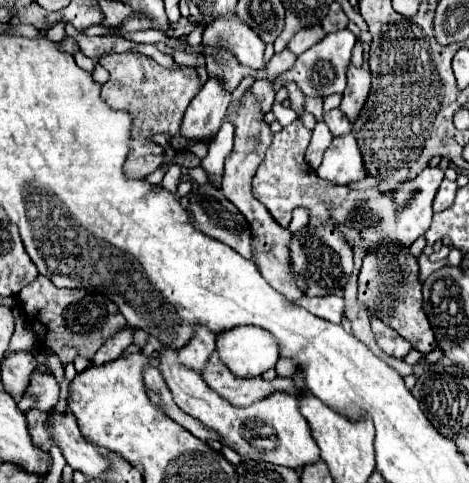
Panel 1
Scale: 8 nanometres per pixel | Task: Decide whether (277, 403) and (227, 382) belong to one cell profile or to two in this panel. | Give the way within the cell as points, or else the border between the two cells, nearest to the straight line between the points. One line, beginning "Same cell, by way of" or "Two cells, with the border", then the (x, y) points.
Two cells, with the border (202, 375), (206, 384), (214, 392), (217, 392), (234, 406), (250, 406), (250, 404), (255, 404), (276, 392), (291, 394), (298, 399)

